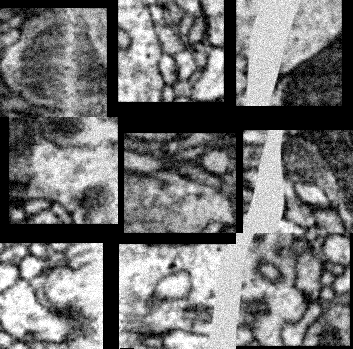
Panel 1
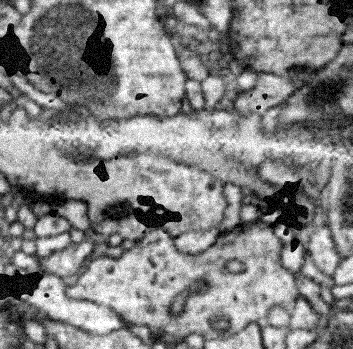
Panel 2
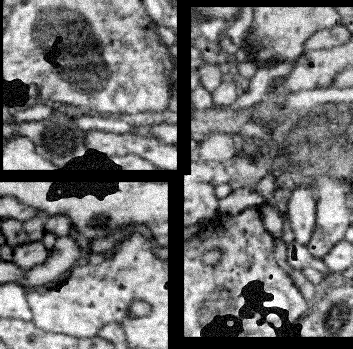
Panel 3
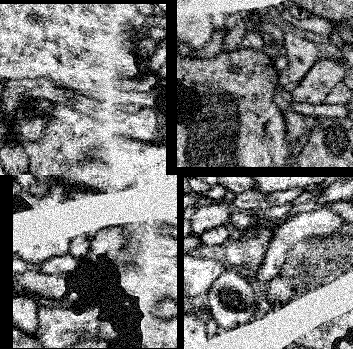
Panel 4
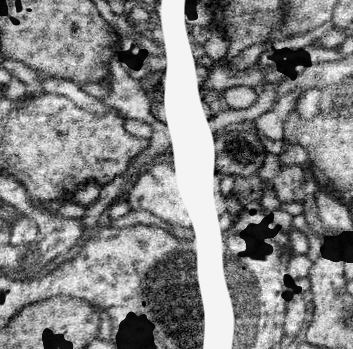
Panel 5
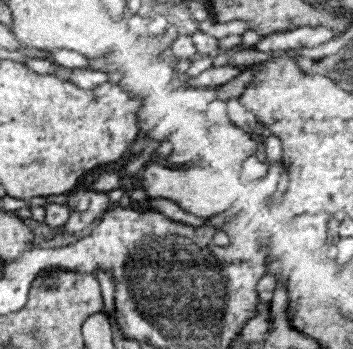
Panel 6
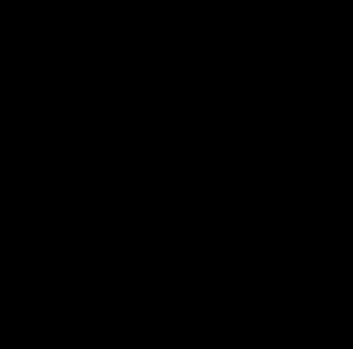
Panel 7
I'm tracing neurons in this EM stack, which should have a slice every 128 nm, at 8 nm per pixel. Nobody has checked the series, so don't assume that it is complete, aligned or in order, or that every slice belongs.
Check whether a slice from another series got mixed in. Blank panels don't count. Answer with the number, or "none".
none

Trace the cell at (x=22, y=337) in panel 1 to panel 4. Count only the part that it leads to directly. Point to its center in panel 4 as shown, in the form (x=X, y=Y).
(x=23, y=310)

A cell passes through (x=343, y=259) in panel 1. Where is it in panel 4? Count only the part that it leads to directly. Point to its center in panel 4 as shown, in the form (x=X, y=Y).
(x=303, y=51)

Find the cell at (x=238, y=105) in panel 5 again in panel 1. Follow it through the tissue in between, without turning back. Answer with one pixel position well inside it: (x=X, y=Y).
(x=186, y=64)

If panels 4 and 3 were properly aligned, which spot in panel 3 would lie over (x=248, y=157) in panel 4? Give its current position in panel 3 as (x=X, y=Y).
(x=251, y=325)

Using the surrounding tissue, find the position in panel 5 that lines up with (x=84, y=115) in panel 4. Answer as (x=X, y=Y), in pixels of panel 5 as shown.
(x=87, y=130)

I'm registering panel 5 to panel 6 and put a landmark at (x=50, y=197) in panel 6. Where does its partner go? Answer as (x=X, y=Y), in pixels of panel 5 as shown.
(x=26, y=212)

